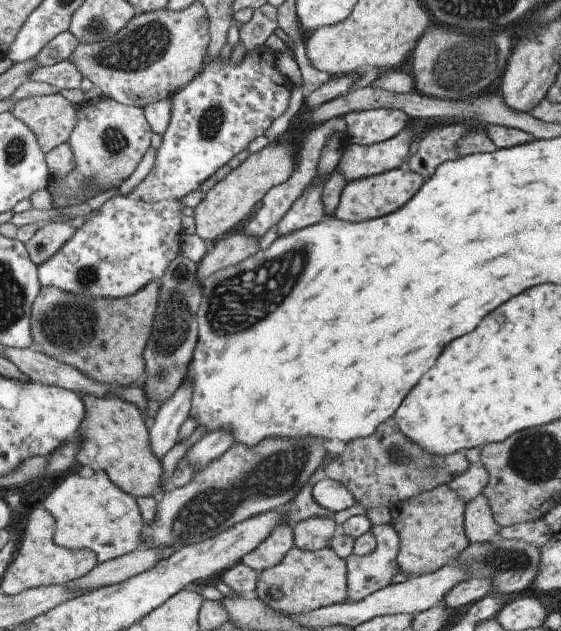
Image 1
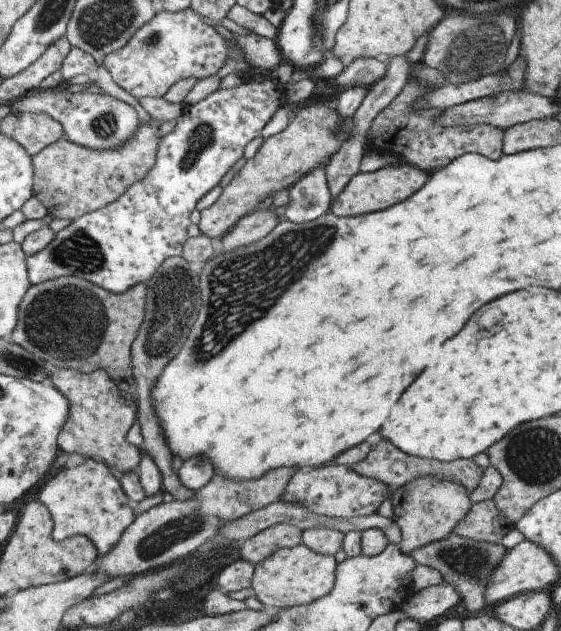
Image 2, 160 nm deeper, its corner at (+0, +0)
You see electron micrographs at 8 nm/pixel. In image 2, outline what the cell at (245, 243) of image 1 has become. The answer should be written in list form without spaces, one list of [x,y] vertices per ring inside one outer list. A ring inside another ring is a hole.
[[[273,207],[267,210],[255,209],[243,216],[225,235],[221,236],[221,252],[256,242],[264,238],[281,219],[275,214]]]

